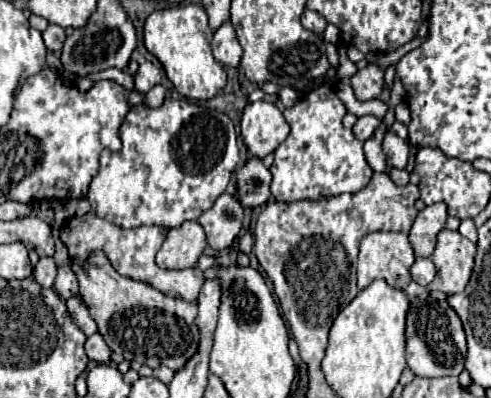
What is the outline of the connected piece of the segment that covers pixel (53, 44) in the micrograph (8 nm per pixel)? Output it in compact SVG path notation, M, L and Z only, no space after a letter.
M49 24L47 30L43 32L43 40L45 40L45 46L49 52L59 52L65 42L65 30L57 24Z

